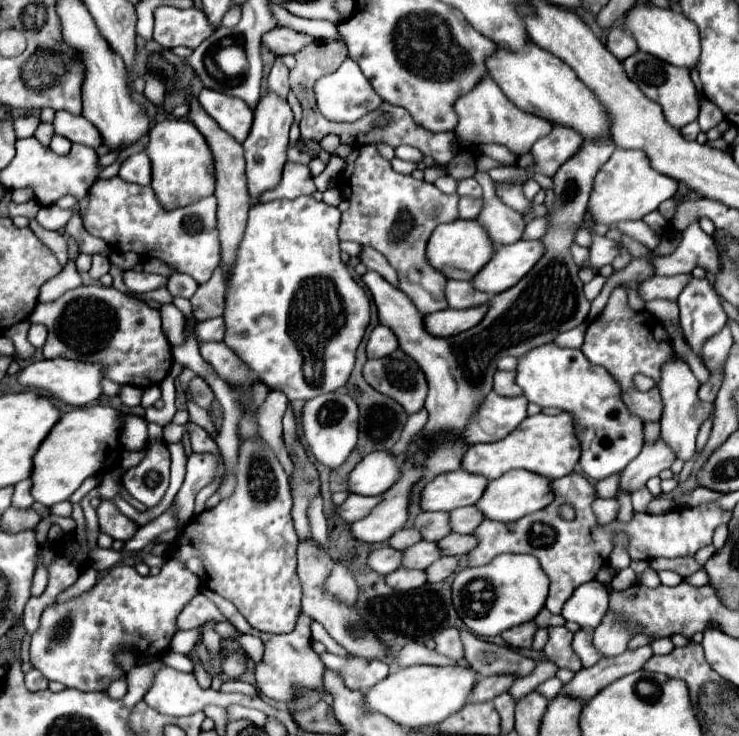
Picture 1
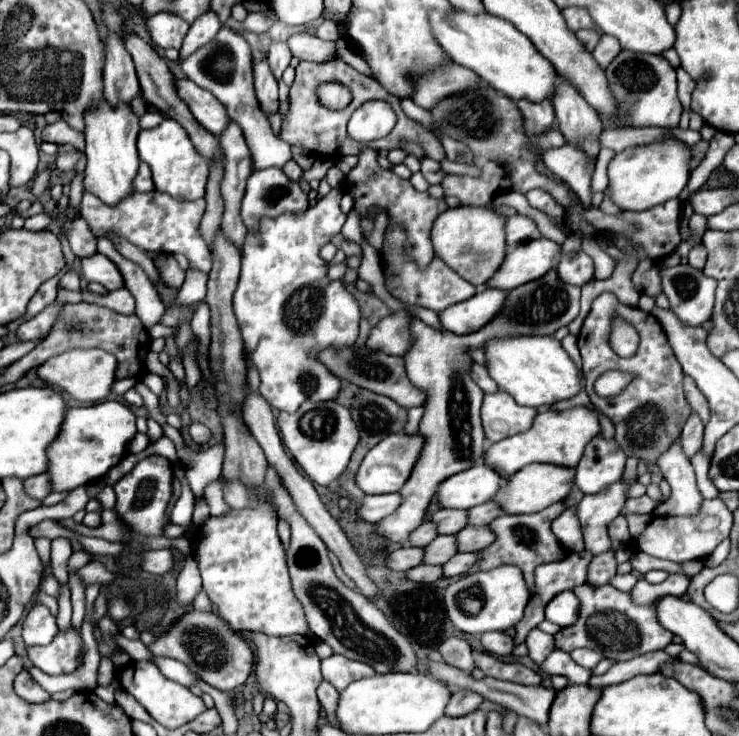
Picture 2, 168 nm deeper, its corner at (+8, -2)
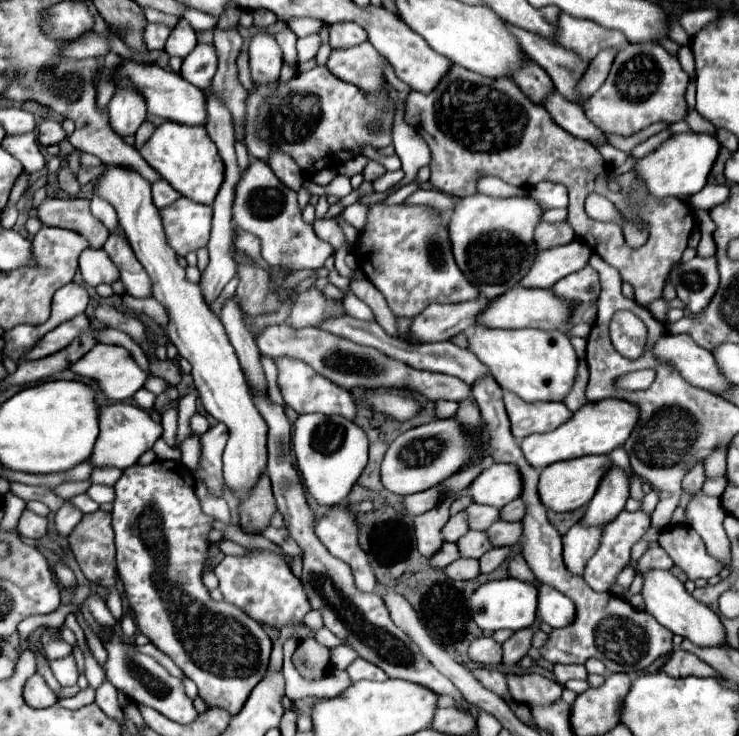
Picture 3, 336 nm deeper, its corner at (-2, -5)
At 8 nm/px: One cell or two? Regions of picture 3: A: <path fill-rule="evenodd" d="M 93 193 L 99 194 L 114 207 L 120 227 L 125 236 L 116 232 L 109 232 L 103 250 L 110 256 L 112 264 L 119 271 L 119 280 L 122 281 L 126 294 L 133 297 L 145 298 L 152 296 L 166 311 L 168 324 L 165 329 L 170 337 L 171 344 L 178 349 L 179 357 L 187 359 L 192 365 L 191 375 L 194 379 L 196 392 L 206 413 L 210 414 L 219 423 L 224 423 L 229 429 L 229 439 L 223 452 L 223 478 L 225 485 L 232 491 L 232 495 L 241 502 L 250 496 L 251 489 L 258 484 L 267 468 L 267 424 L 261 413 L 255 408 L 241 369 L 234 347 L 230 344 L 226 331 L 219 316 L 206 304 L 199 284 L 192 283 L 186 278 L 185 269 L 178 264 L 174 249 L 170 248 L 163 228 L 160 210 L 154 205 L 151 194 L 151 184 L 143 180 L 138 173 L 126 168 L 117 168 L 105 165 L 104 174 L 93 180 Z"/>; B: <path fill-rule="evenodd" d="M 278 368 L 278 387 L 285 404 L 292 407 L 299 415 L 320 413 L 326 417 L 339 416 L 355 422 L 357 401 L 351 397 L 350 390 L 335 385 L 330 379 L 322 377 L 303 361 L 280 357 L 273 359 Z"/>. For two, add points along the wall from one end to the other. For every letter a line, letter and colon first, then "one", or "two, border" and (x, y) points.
A: two, border (125, 235), (135, 258), (149, 278), (151, 295)
B: one

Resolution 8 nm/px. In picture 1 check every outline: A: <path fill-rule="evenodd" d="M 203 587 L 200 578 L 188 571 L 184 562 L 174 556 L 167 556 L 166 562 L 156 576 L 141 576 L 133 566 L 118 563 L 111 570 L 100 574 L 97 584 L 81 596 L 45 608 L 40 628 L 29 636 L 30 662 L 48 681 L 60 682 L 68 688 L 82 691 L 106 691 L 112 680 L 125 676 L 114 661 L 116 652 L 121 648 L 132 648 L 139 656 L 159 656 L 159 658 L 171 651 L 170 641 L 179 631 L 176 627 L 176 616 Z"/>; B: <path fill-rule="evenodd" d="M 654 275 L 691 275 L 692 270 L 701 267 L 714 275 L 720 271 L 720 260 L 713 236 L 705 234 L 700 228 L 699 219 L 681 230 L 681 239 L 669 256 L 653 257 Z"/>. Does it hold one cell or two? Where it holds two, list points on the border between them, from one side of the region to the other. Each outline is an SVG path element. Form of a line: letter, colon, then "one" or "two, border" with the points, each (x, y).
A: one
B: one

